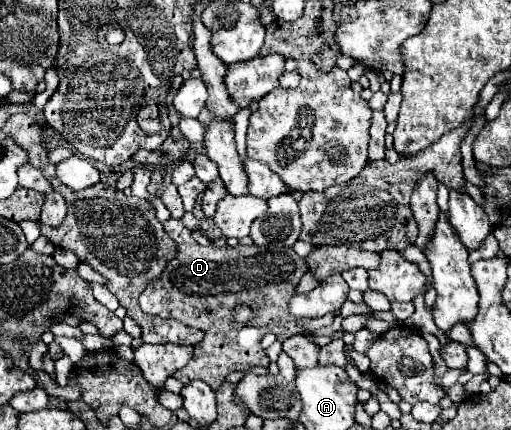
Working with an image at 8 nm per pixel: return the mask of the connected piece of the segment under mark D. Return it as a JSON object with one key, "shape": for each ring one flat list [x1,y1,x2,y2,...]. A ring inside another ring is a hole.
{"shape":[[168,219,164,223,166,233,174,239,178,253,166,265,160,279,148,283,140,295,140,307,144,313,168,317,194,325,206,331,202,343,194,345,192,361,174,373,184,385,194,379,202,379,214,391,218,391,222,379,234,371,244,371,248,367,268,367,268,357,261,347,262,337,274,333,280,341,296,335,302,329,316,331,331,325,334,313,315,319,298,319,290,315,288,303,296,295,296,287,302,275,308,271,304,257,298,257,292,247,258,247,258,245,236,245,236,247,214,247,200,245,185,227,182,219],[242,289,242,291,226,291],[236,305,248,305,254,317,247,323,236,323,232,319,232,309],[238,324,242,325,238,327],[238,330,240,331,238,333]]}

